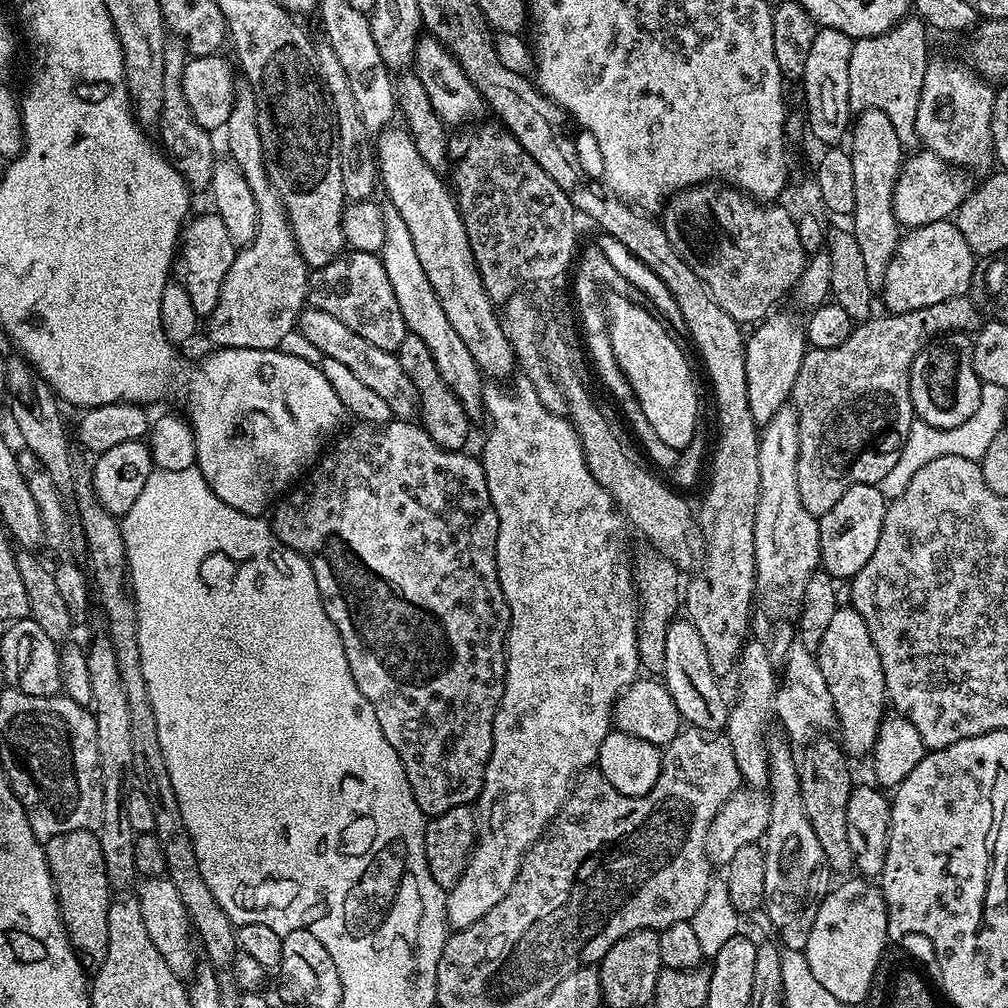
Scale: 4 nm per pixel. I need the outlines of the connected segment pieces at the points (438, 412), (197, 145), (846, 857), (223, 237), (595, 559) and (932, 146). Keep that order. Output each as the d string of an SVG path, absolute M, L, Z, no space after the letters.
M410 334L406 338L402 338L402 346L396 351L396 357L398 362L402 362L402 370L406 370L410 382L414 382L414 390L418 390L420 395L418 420L426 430L426 434L430 434L433 442L446 452L461 451L465 447L464 443L467 442L474 424L468 419L462 402L458 402L458 398L450 390L450 386L442 380L442 374L438 372L438 366L434 364L434 354L426 346L426 342L422 342L422 338Z
M168 42L166 44L162 114L158 125L161 140L159 140L159 143L162 145L168 159L172 161L172 164L178 170L178 174L182 174L182 178L188 183L189 189L193 193L207 193L212 187L212 175L214 174L214 166L218 162L218 155L216 156L216 148L212 145L213 133L209 129L198 126L194 114L190 114L190 106L186 102L186 94L180 85L184 67L188 65L189 59L189 53L183 43Z
M821 734L803 745L801 752L804 753L799 753L798 756L800 793L802 794L802 806L806 806L806 818L810 818L810 826L814 826L814 834L818 834L818 842L822 842L822 850L828 859L829 869L833 873L848 874L853 871L854 865L850 854L850 841L846 835L846 802L850 802L854 779L852 780L852 768L848 765L849 757L835 739L830 739L832 738L829 735Z
M208 210L205 216L193 215L182 232L182 252L184 248L184 277L182 283L186 294L190 294L196 315L207 318L218 306L218 296L222 294L222 282L230 270L238 251L238 245L230 238L222 218L215 211Z
M520 374L515 377L513 388L499 388L499 383L492 382L484 389L484 410L488 420L488 437L484 440L484 456L482 463L486 482L490 486L490 498L494 502L494 510L498 514L498 542L496 543L496 569L502 586L504 601L508 604L508 643L504 658L504 693L500 705L496 707L496 717L492 723L492 753L486 766L486 774L482 782L480 799L475 801L474 808L478 813L478 831L476 844L468 855L468 865L458 878L453 888L447 889L444 897L444 909L449 925L459 930L478 922L482 914L490 914L506 894L514 886L518 878L518 870L524 861L524 855L534 846L534 842L546 829L552 819L560 813L560 808L568 801L577 775L585 768L593 767L598 758L598 750L602 746L602 738L613 731L612 708L616 699L638 679L641 671L638 654L638 597L634 583L634 572L630 564L630 556L624 553L624 528L626 521L617 508L610 494L590 474L590 466L586 466L586 458L582 450L582 442L578 438L576 428L571 420L555 416L538 398L538 390L528 381L528 377Z
M933 55L928 61L922 98L918 102L916 133L921 145L950 166L963 166L969 173L987 173L996 159L992 141L995 97L993 85L976 75L967 63L959 64L948 56Z

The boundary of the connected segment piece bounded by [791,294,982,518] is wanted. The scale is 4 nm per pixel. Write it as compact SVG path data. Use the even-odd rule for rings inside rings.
M965 294L945 298L935 306L922 306L922 310L876 314L864 323L857 323L842 346L830 350L809 347L805 351L791 403L798 414L798 494L802 494L802 506L806 506L810 514L818 518L824 516L852 484L877 485L893 469L914 421L910 398L910 370L914 358L941 334L975 333L982 317L970 297Z

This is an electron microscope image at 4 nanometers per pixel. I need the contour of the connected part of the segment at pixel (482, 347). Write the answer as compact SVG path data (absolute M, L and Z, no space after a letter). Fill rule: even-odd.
M403 126L385 128L379 133L374 147L379 183L388 191L389 203L402 214L402 222L406 222L410 230L414 251L422 262L422 270L426 270L426 278L430 278L430 286L434 286L434 294L438 294L438 302L442 302L442 310L446 310L446 318L450 318L450 326L454 326L462 342L466 342L466 350L470 350L485 377L500 378L496 376L515 373L518 368L516 352L508 340L497 305L482 286L466 226L460 216L460 205L445 177L426 166L422 154L418 154L415 140Z

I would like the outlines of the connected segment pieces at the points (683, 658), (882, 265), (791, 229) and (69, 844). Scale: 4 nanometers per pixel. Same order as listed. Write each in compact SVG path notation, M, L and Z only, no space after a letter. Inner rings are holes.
M687 618L673 619L666 630L666 666L662 673L662 683L670 690L674 706L678 706L681 721L699 728L701 732L720 734L727 729L729 701L724 701L721 681L710 666L702 637Z
M866 110L859 113L850 124L850 151L854 162L854 210L850 217L850 229L857 239L859 249L862 250L863 262L866 265L866 273L869 274L869 282L879 285L886 274L886 266L890 266L890 258L894 258L896 248L902 239L902 226L896 221L894 214L894 186L900 173L900 166L905 159L906 150L898 142L898 134L882 114L882 110Z
M711 183L698 184L695 188L681 188L680 191L669 195L662 209L662 223L666 230L666 238L670 238L670 246L674 246L674 250L678 250L678 254L682 254L682 262L686 262L686 266L690 266L690 270L694 270L694 274L698 274L698 278L702 278L702 282L710 290L714 302L718 302L718 306L722 306L722 310L726 310L726 314L730 314L730 318L737 320L741 326L755 326L777 307L775 304L783 296L787 297L791 293L798 278L802 278L806 253L798 238L797 220L786 214L786 210L778 202L757 202L751 196L745 196L740 189L731 186L721 187L721 192L715 192L712 188L715 187Z
M70 830L70 834L58 834L50 838L44 844L44 853L56 891L64 933L68 935L81 964L98 966L106 958L110 903L110 885L99 835L90 830Z

